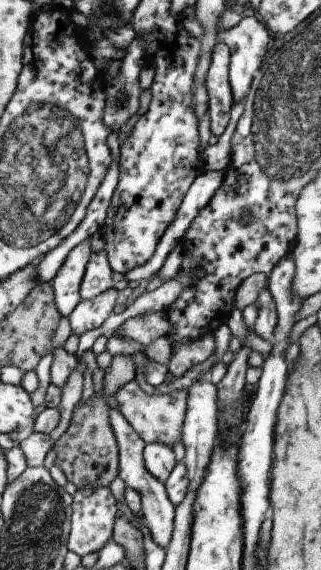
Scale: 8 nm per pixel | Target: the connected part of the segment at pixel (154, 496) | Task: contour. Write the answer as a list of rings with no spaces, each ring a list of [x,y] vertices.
[[[111,410],[111,423],[119,442],[119,475],[126,481],[128,487],[141,494],[144,524],[149,528],[153,539],[166,548],[173,537],[177,506],[170,500],[165,483],[146,468],[143,454],[147,444],[120,410]]]

